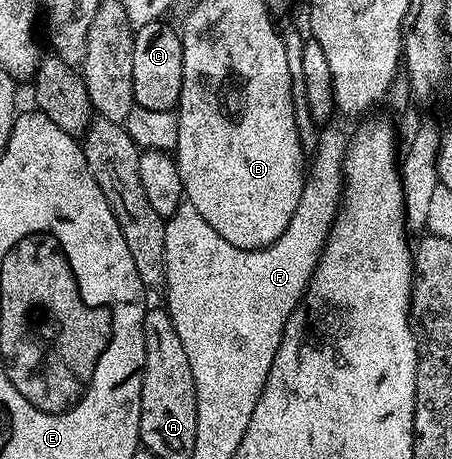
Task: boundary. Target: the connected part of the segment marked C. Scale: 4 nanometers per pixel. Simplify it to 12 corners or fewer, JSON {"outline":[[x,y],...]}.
{"outline":[[158,19],[135,31],[135,105],[175,111],[183,36]]}

